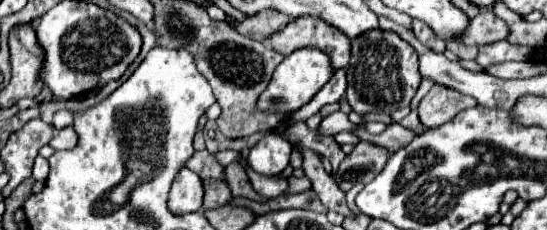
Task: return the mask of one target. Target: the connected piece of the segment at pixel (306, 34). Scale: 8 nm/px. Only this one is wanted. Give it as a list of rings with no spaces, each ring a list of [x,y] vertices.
[[[298,17],[290,21],[282,31],[270,35],[270,45],[284,55],[290,55],[298,47],[320,47],[330,55],[334,69],[346,67],[350,61],[350,39],[318,17]]]

